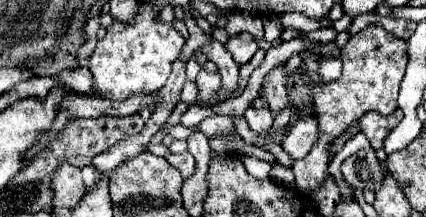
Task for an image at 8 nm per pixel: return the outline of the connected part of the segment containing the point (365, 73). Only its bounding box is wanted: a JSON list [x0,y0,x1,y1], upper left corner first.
[292,25,408,193]

